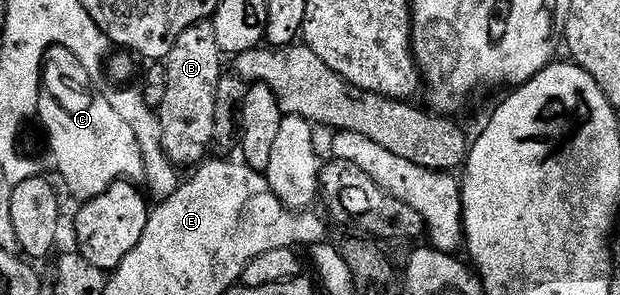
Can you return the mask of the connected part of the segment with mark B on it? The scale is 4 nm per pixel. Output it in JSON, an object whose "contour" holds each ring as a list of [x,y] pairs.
{"contour":[[[211,20],[185,28],[185,32],[177,36],[177,44],[173,44],[173,52],[169,52],[165,60],[168,87],[157,113],[164,150],[175,167],[198,167],[212,149],[213,108],[217,104],[217,84],[225,73],[223,61],[225,58],[217,44],[215,23]]]}

